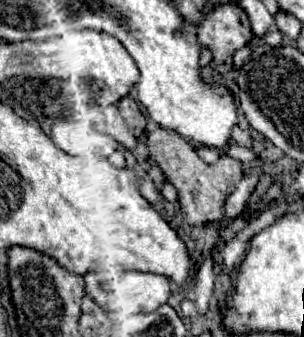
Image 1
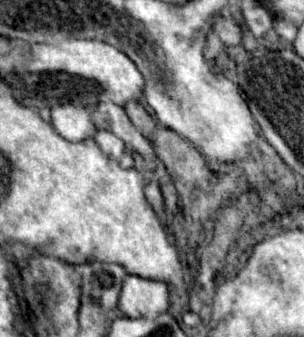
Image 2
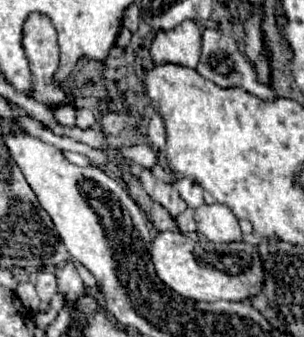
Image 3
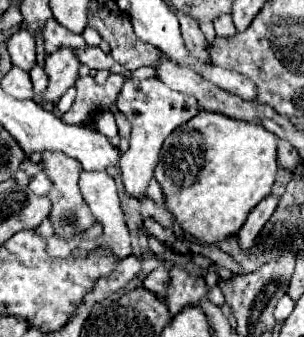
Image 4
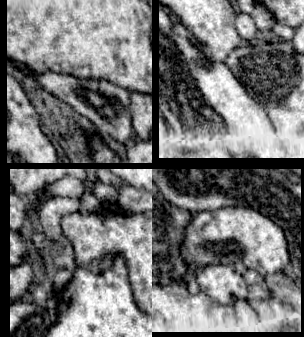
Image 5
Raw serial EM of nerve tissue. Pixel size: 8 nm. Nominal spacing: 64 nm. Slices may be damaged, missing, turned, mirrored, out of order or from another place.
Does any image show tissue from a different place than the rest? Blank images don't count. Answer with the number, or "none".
4

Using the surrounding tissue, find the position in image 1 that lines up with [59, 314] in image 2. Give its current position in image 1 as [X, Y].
[58, 326]

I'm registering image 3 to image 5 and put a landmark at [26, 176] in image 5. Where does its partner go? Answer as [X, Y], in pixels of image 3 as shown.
[144, 157]

